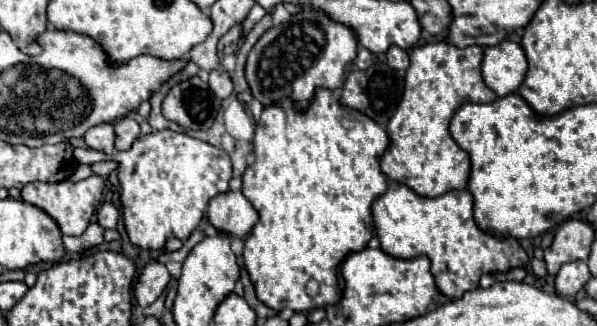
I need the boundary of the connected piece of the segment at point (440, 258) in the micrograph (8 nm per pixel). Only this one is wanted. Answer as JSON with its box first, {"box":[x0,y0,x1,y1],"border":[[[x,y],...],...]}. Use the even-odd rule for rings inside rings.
{"box":[371,182,529,300],"border":[[[389,182],[387,192],[373,202],[371,210],[381,250],[401,260],[427,256],[437,290],[453,300],[475,290],[481,274],[503,274],[519,266],[523,268],[529,262],[515,238],[497,238],[477,228],[473,220],[473,196],[467,190],[451,190],[437,198],[423,198],[401,182]]]}

